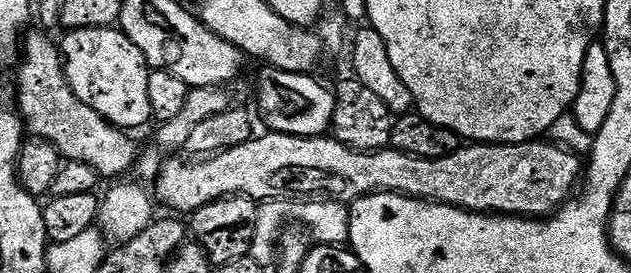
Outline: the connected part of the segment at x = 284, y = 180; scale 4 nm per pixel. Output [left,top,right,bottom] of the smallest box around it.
[153,133,581,219]

